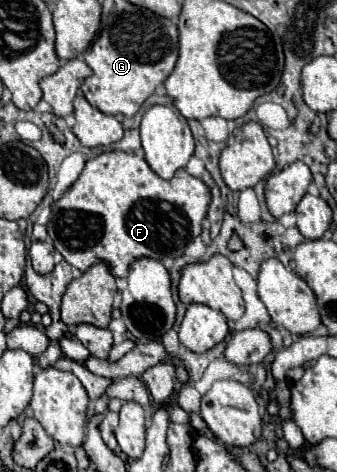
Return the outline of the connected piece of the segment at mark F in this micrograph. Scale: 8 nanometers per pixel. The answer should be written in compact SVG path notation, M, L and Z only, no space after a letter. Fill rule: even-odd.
M104 152L86 162L84 172L74 182L72 190L66 192L52 206L52 216L48 222L48 234L52 238L54 248L66 258L68 264L86 272L96 260L104 260L110 266L114 276L126 276L128 266L136 258L156 258L162 260L166 256L182 256L186 246L200 236L202 220L206 218L210 204L210 188L200 180L190 176L186 170L178 170L172 180L160 178L152 172L142 156L132 152Z

